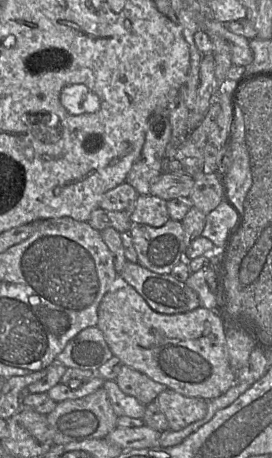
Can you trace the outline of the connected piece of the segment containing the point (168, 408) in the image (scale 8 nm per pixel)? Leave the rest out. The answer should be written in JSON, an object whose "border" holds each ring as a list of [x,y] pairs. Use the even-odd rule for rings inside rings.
{"border":[[[167,388],[155,399],[166,416],[169,429],[180,431],[189,424],[201,420],[207,413],[208,401],[199,397],[187,397]]]}

